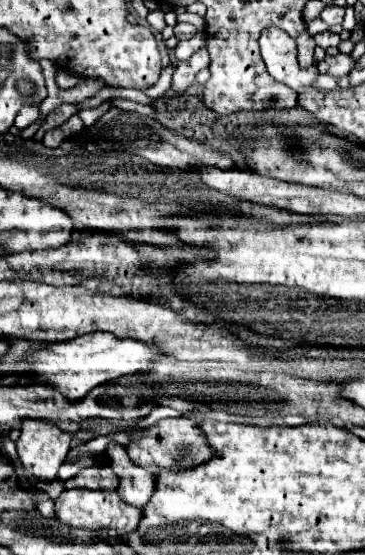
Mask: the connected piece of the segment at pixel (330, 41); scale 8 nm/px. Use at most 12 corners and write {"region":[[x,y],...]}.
{"region":[[328,31],[314,35],[322,49],[338,47],[340,37]]}

